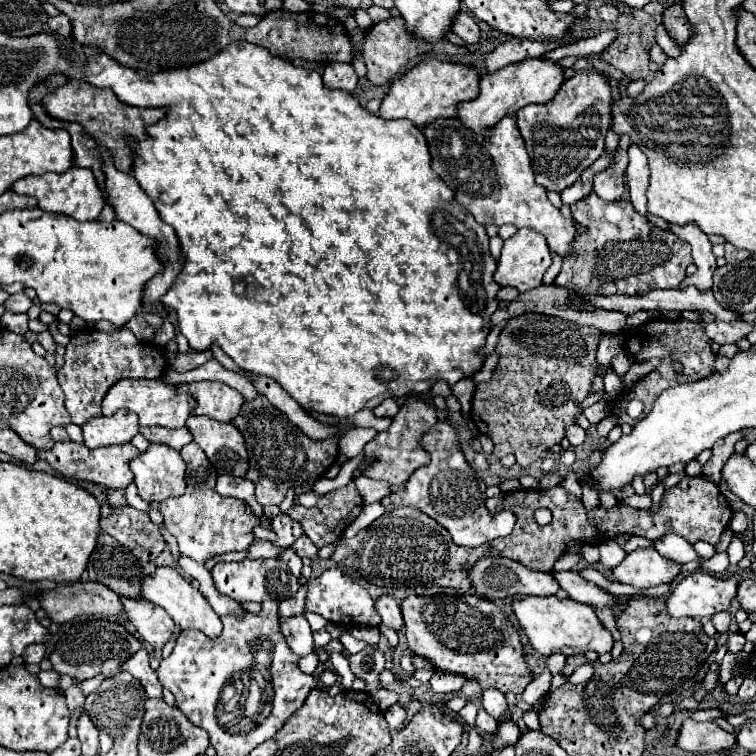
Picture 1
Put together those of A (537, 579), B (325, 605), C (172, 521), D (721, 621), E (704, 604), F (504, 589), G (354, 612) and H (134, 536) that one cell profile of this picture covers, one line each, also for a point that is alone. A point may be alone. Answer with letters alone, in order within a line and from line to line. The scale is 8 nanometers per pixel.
A F
B G
C
D
E
H

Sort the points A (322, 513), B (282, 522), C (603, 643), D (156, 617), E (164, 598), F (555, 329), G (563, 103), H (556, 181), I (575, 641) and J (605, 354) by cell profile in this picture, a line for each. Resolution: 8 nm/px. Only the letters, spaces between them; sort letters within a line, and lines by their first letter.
A
B
C I
D
E
F
G H
J

